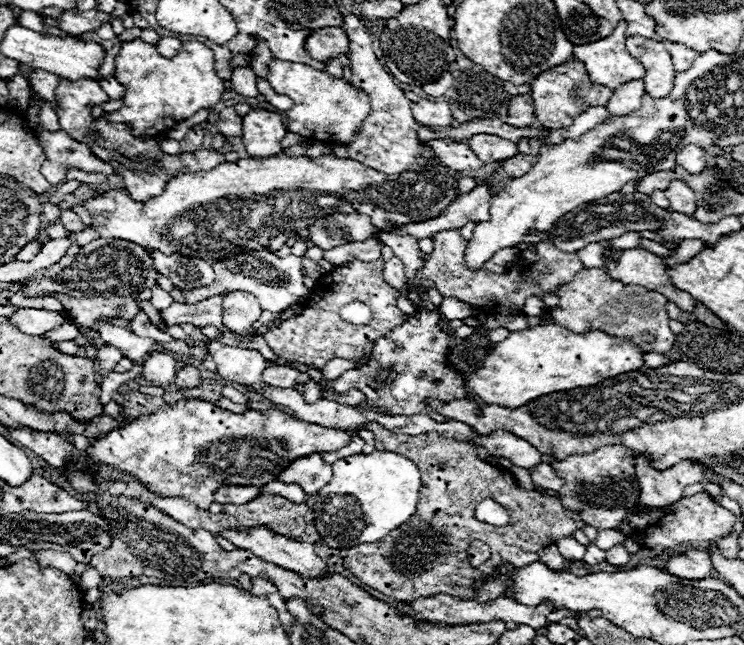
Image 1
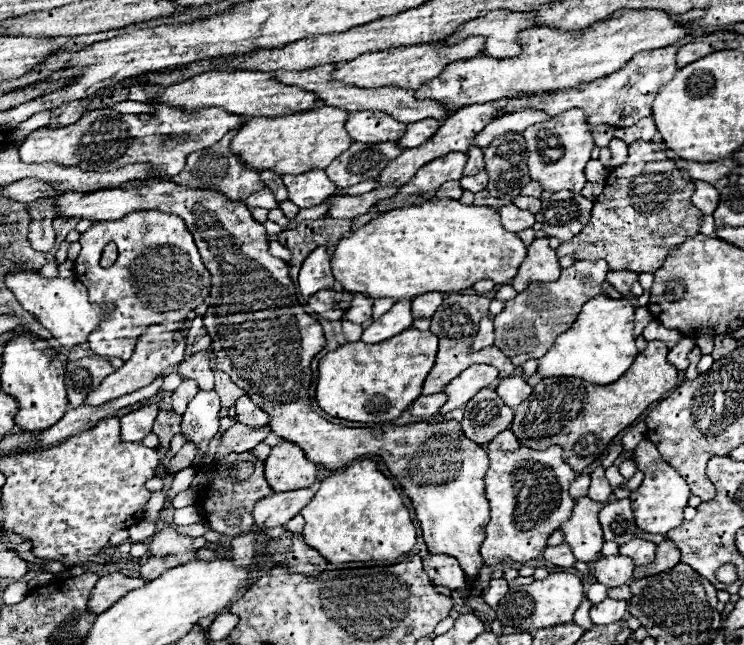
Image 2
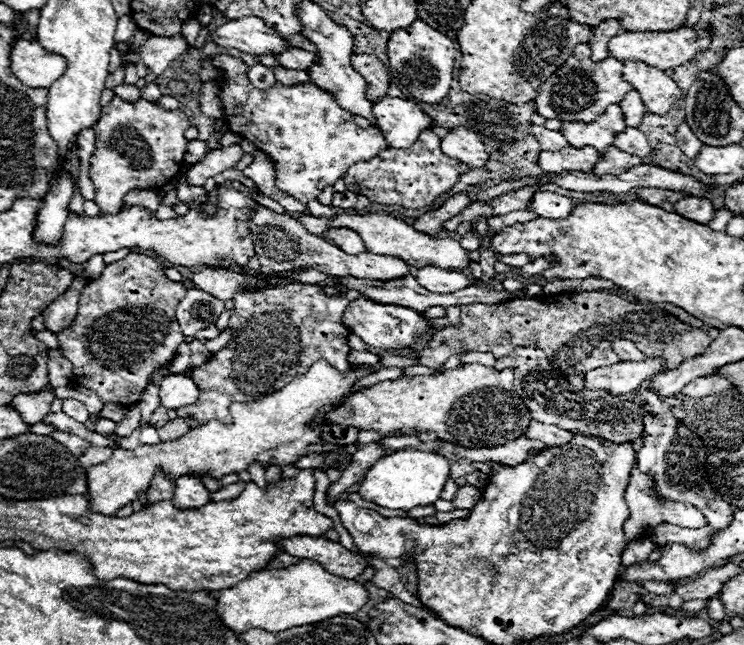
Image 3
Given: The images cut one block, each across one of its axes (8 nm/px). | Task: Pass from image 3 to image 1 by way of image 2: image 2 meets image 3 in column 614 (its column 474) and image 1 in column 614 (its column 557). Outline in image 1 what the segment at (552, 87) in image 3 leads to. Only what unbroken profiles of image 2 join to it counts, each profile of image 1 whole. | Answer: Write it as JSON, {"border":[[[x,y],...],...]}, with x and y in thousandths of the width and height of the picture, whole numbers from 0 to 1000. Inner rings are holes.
{"border":[[[836,31],[831,43],[825,43],[825,50],[812,62],[772,71],[769,87],[774,93],[782,93],[788,115],[793,124],[798,124],[798,130],[828,140],[847,124],[863,124],[866,102],[852,87],[847,87],[839,71],[841,40],[844,37]]]}

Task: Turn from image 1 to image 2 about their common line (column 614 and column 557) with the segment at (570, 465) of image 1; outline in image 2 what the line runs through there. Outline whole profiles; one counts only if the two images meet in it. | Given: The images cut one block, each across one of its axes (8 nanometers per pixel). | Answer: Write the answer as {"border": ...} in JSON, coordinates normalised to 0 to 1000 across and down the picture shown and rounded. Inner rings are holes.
{"border":[[[739,691],[734,698],[696,695],[691,701],[656,698],[659,726],[653,732],[653,772],[659,778],[659,809],[653,812],[653,834],[645,847],[648,865],[688,865],[691,871],[712,871],[723,865],[734,837],[769,797],[769,772],[763,757],[774,732],[755,716],[755,695]]]}

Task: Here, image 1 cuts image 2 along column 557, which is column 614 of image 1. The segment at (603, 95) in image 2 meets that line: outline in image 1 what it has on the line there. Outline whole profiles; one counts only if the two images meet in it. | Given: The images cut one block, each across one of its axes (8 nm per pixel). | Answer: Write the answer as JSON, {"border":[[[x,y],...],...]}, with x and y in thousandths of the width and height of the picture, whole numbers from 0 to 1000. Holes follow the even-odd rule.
{"border":[[[849,124],[849,127],[836,130],[833,136],[825,140],[815,167],[823,180],[841,180],[841,177],[860,167],[863,149],[866,149],[866,127],[863,124]]]}

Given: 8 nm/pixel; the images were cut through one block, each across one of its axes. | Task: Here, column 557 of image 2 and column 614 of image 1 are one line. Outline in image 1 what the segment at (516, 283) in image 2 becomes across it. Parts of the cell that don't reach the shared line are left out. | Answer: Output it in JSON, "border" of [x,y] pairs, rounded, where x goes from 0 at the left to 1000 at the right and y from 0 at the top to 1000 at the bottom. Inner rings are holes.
{"border":[[[847,384],[831,397],[809,394],[809,403],[820,428],[828,434],[841,434],[841,440],[858,440],[890,453],[890,459],[895,459],[898,468],[906,468],[914,481],[930,484],[930,478],[938,471],[925,453],[909,453],[895,428],[898,412],[892,412],[884,397],[863,384]]]}

